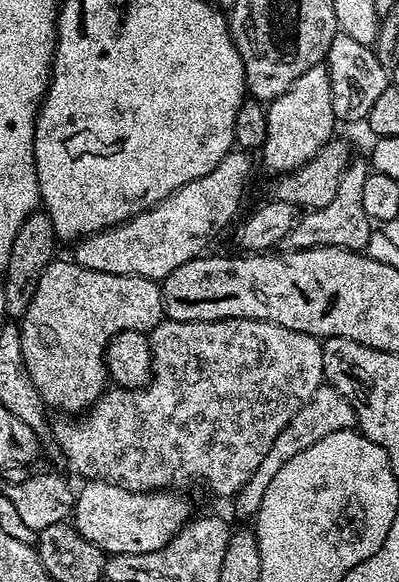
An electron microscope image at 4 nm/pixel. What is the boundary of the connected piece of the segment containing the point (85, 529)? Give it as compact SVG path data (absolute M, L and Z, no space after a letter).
M86 480L79 489L71 523L106 555L159 551L190 520L189 505L173 491L134 491L111 481Z

